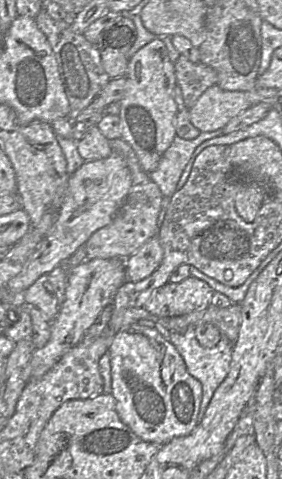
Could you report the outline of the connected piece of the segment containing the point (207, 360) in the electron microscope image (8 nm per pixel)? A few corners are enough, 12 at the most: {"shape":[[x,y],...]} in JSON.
{"shape":[[194,328],[168,340],[202,385],[200,421],[229,373],[233,344],[202,347]]}

